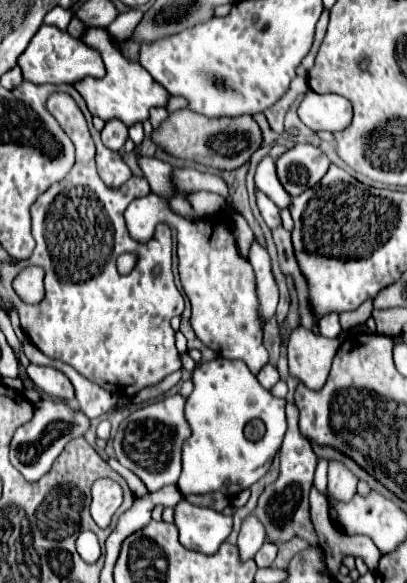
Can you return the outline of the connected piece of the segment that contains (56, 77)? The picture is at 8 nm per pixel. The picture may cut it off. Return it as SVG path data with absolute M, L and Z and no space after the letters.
M42 25L38 29L26 51L20 55L18 65L22 65L24 79L32 83L78 83L84 77L104 77L100 53L88 47L82 39L74 39L54 25Z

